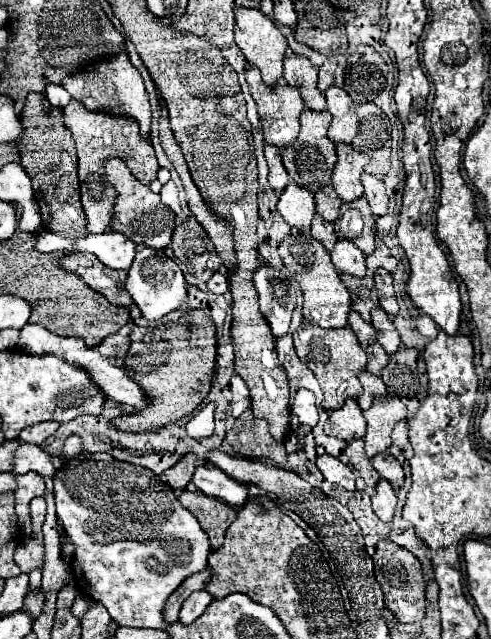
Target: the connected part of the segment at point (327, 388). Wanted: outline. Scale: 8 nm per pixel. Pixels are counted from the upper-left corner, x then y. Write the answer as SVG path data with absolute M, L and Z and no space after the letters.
M303 322L295 332L293 332L293 342L295 342L295 352L303 364L315 374L317 382L323 388L323 402L321 406L327 412L339 410L347 398L357 398L361 390L359 382L359 372L367 364L365 350L359 346L357 336L351 328L339 328L339 330L325 330L321 326Z

